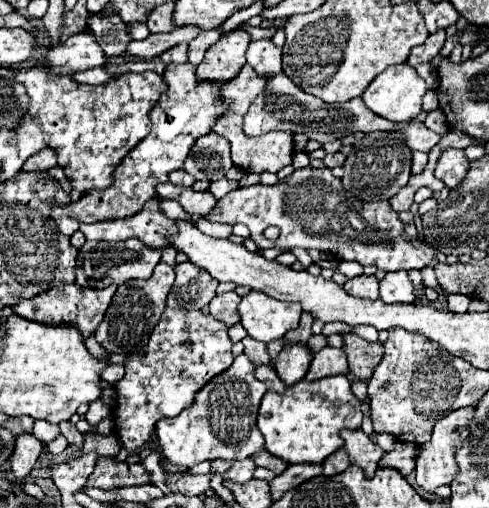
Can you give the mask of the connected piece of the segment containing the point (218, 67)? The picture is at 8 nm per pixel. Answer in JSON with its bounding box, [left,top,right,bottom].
[197,30,251,82]

